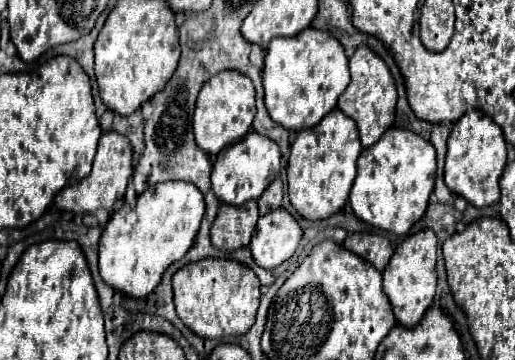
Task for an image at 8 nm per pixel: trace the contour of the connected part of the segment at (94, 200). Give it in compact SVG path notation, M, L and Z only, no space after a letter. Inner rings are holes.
M104 132L100 138L100 144L98 144L98 152L96 152L90 176L80 180L74 186L64 188L54 198L54 204L62 210L70 210L76 214L94 214L100 208L112 212L124 200L126 184L130 178L132 178L132 144L130 144L130 140L118 132Z

